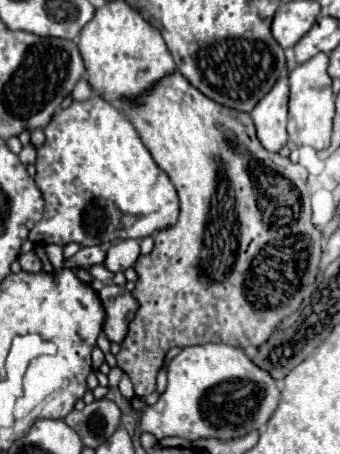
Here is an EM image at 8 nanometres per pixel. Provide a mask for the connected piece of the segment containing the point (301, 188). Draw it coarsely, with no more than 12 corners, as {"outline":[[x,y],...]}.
{"outline":[[177,70],[121,108],[175,184],[117,366],[261,346],[315,284],[307,170]]}

